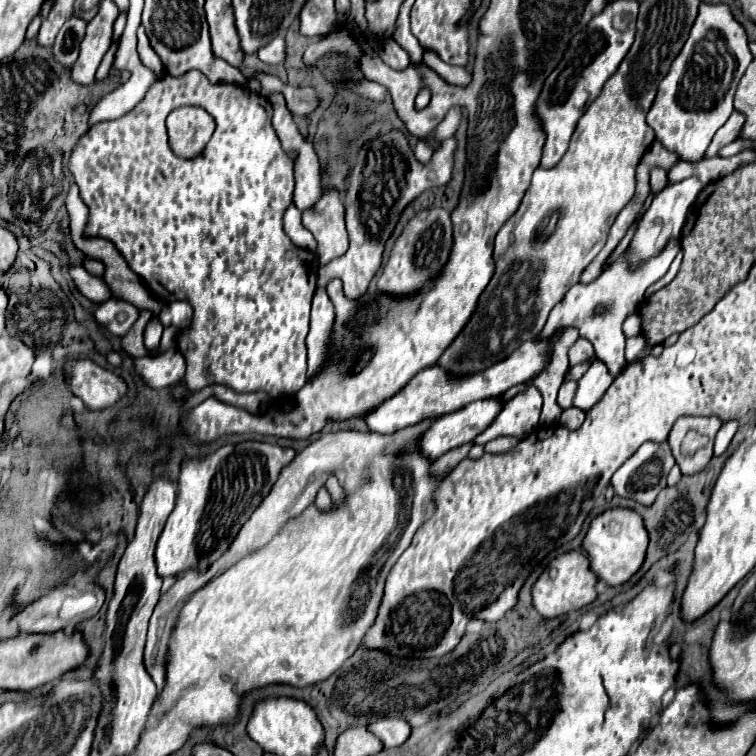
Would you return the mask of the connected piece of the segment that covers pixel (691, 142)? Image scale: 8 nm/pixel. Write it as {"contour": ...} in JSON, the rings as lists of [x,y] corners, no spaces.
{"contour":[[[702,2],[690,36],[674,58],[670,72],[660,82],[656,100],[646,116],[656,140],[682,160],[702,160],[712,136],[734,112],[734,92],[750,62],[752,54],[748,50],[746,32],[742,24],[736,22],[730,8],[726,4]]]}

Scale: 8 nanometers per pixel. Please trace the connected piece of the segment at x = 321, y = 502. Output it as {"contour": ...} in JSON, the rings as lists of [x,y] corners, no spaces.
{"contour":[[[325,486],[319,490],[315,499],[315,504],[324,512],[332,511],[332,508],[334,508],[331,496]]]}

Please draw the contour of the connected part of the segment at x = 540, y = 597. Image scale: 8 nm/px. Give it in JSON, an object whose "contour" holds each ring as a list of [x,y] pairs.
{"contour":[[[568,550],[564,554],[558,554],[546,564],[546,572],[540,574],[540,578],[532,586],[532,604],[536,612],[544,618],[556,618],[564,616],[570,610],[578,610],[596,598],[596,574],[590,570],[590,562],[582,552]]]}

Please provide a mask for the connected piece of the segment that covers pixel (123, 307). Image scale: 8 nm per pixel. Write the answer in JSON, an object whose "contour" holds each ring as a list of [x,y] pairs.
{"contour":[[[108,300],[98,306],[94,312],[96,320],[106,326],[106,330],[114,336],[126,334],[138,318],[138,308],[126,300]]]}

